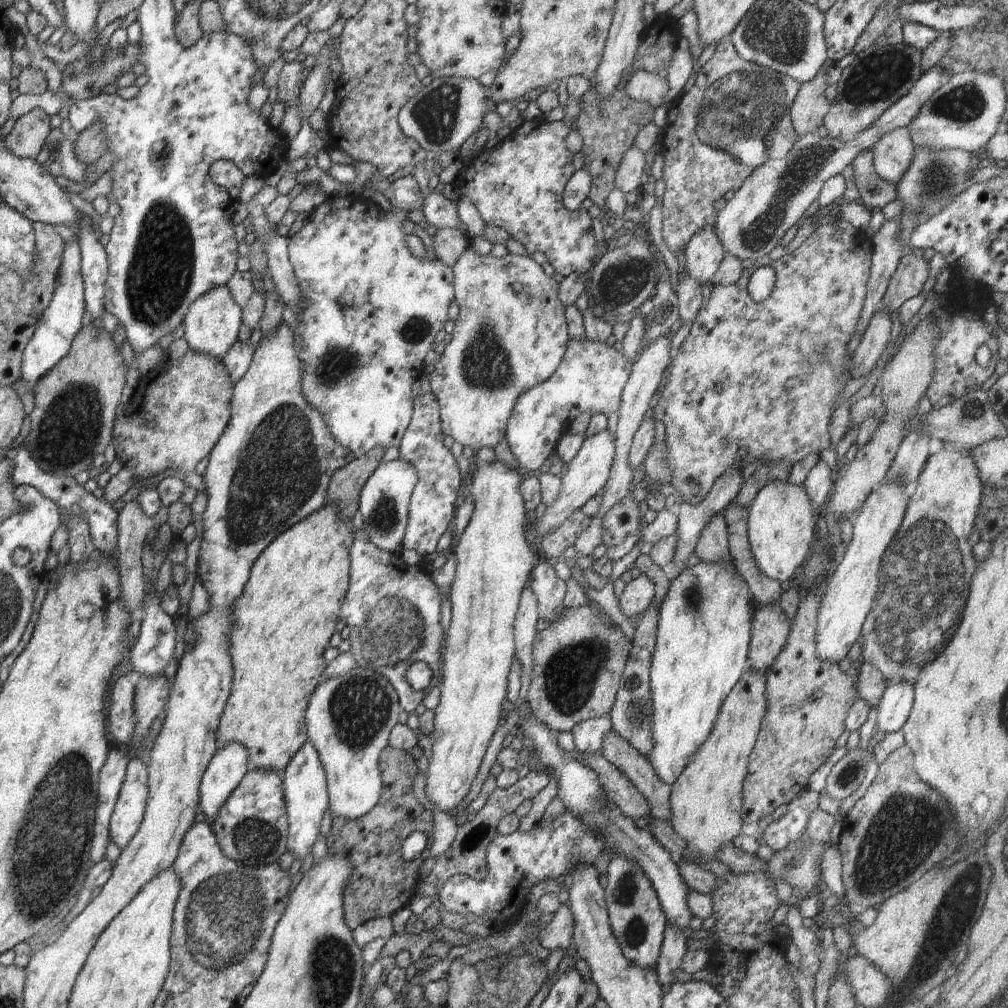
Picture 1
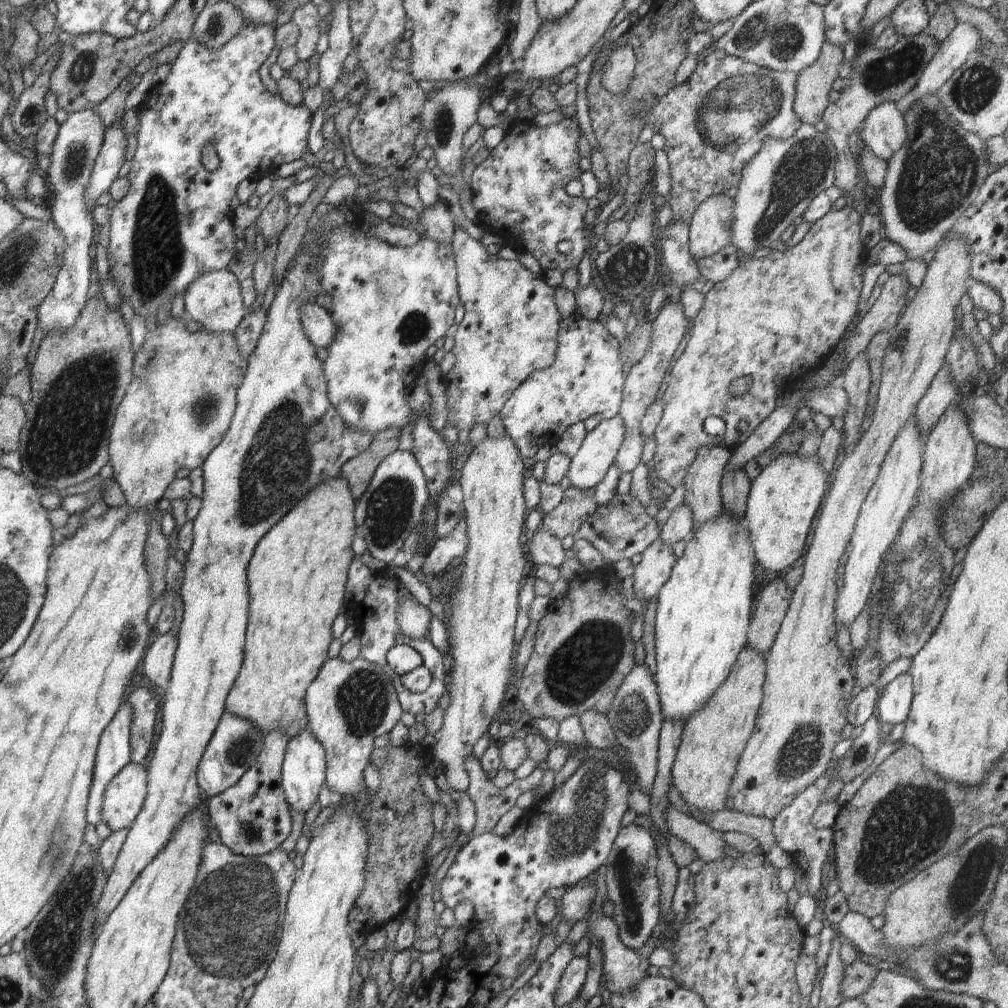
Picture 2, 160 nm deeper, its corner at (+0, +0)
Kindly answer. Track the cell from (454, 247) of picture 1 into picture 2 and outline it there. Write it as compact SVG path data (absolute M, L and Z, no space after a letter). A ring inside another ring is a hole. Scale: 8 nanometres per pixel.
M441 199L431 207L425 207L421 212L419 222L424 229L424 232L420 234L424 239L451 244L455 222L445 200Z

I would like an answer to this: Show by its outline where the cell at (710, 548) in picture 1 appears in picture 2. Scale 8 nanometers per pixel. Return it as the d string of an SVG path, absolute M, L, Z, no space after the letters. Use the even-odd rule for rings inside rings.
M718 443L714 447L702 447L685 472L683 502L692 511L693 530L722 512L720 483L732 455L732 451Z

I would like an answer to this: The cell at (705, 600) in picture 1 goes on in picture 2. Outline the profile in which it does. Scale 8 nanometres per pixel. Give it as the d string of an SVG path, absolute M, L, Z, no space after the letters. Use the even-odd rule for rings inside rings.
M724 511L709 518L691 531L685 540L685 550L675 560L666 584L657 594L655 616L655 655L657 658L654 680L657 684L664 719L680 719L684 724L703 707L712 693L724 682L735 666L738 653L747 644L752 606L752 584L758 564L745 520Z

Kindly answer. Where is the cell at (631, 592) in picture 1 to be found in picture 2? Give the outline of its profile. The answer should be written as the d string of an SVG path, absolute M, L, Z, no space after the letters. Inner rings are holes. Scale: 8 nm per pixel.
M656 539L642 553L642 559L635 564L634 596L638 600L652 599L660 592L670 576L675 560L669 544Z

